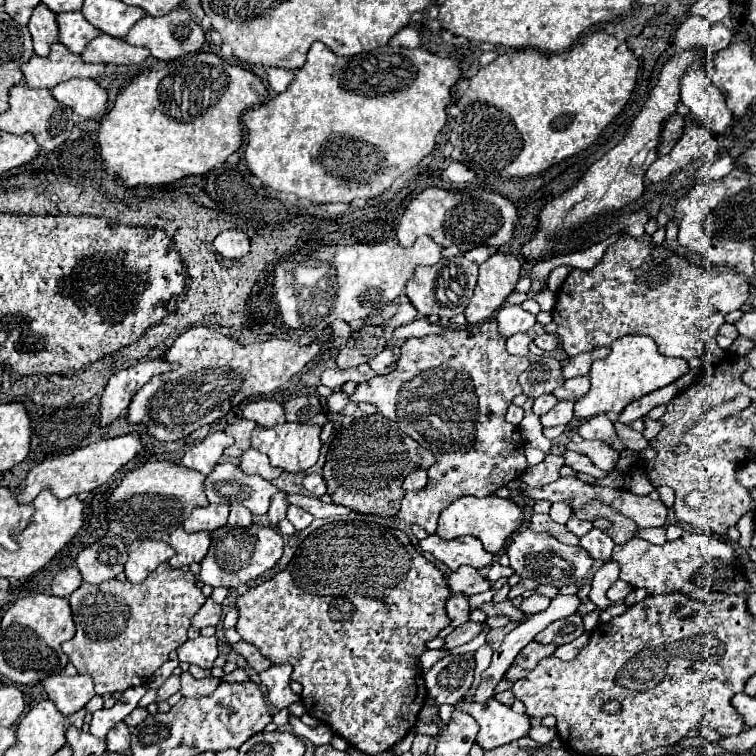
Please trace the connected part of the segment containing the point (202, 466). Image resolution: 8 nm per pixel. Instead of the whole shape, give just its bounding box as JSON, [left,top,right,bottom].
[181,431,233,475]

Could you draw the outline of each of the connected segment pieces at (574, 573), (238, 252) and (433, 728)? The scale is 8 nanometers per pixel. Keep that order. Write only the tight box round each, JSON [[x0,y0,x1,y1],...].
[[507,529,593,587],[215,229,249,259],[411,719,439,737]]

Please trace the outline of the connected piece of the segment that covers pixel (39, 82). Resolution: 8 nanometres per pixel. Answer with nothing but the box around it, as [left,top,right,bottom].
[23,43,103,89]

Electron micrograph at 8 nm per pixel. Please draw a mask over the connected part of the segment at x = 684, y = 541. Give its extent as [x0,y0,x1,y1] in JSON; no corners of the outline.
[613,533,749,603]

